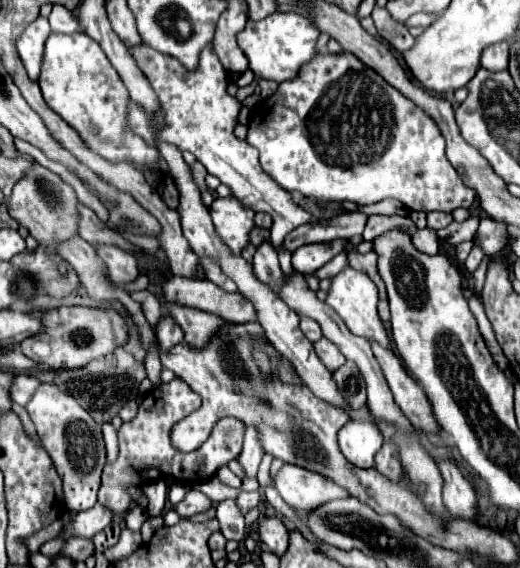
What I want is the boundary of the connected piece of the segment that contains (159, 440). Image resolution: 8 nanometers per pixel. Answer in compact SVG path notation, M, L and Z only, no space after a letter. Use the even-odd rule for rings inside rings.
M172 380L168 384L152 388L148 396L144 396L142 406L138 408L138 414L134 420L124 422L122 428L118 430L120 438L120 454L114 462L108 462L104 466L102 474L102 486L98 492L98 502L108 508L114 516L122 516L130 508L130 494L128 488L140 486L148 480L156 478L166 478L174 476L180 482L198 482L206 480L216 474L220 466L226 466L230 460L238 458L242 450L242 436L244 428L238 424L238 420L220 420L218 428L210 434L210 438L194 452L180 452L172 446L170 432L176 422L198 410L202 404L202 398L184 382L184 380Z

